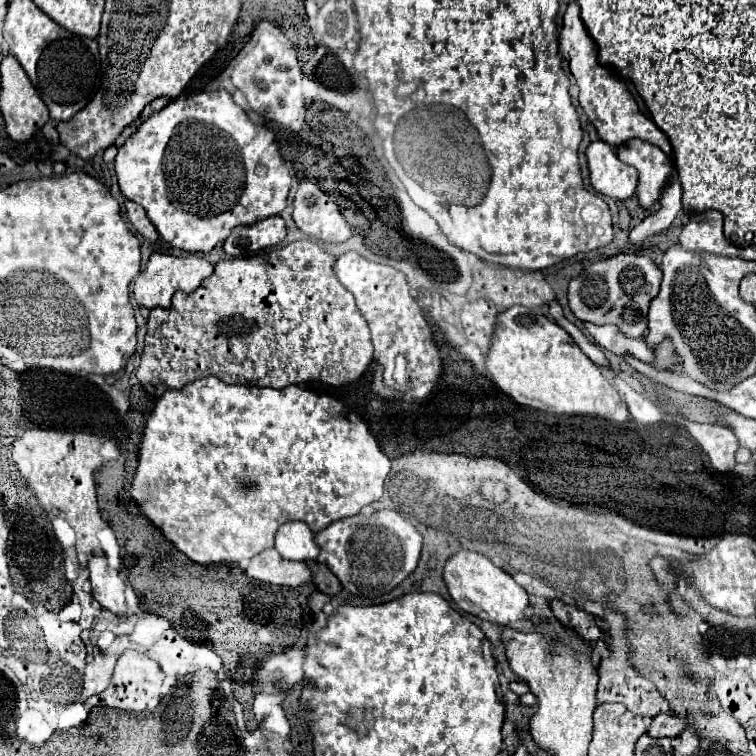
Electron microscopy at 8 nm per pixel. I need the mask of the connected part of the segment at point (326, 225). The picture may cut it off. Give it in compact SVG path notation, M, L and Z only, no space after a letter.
M301 182L295 192L293 220L301 232L325 244L345 242L351 228L339 214L339 206L313 182Z

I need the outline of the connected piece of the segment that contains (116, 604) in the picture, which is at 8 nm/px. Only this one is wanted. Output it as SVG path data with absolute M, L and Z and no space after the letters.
M95 558L89 566L89 580L93 584L93 598L101 604L101 608L109 610L115 616L127 614L127 602L125 602L125 588L127 584L119 580L117 570L109 568L103 558Z

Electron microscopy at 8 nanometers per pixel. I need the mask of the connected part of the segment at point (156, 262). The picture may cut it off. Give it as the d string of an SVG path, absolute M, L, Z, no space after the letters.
M155 252L149 256L147 266L141 270L141 274L135 278L133 282L133 298L139 306L145 308L167 308L171 304L171 298L175 292L183 290L183 292L195 292L199 288L199 284L209 278L213 274L213 264L207 262L205 258L197 258L197 256L167 256L161 252Z

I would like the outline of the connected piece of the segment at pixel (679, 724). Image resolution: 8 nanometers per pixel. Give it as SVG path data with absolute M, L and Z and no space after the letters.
M659 714L659 726L651 726L651 736L679 736L687 728L687 718L677 714Z

